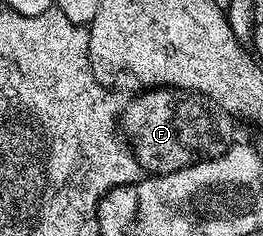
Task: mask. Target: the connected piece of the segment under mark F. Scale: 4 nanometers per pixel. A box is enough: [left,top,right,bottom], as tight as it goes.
[123,87,234,174]

